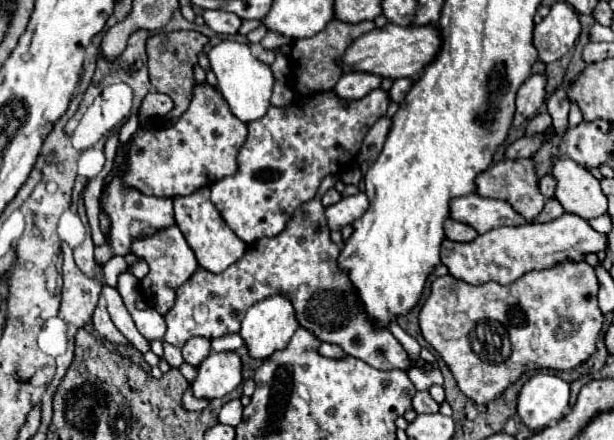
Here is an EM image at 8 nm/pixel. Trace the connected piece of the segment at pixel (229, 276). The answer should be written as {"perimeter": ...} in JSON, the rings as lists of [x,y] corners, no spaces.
{"perimeter":[[[327,175],[315,201],[303,203],[287,227],[275,237],[263,237],[249,245],[245,255],[233,263],[225,273],[209,273],[199,267],[179,289],[177,301],[165,315],[167,333],[163,341],[183,347],[191,337],[217,339],[229,333],[239,333],[241,319],[245,317],[245,301],[261,301],[271,295],[285,295],[299,313],[299,325],[313,331],[321,341],[339,345],[347,355],[369,363],[381,371],[409,371],[411,361],[401,343],[391,335],[389,329],[365,327],[367,315],[353,291],[349,277],[337,269],[339,247],[329,239],[329,227],[321,197],[335,185],[339,177]]]}

